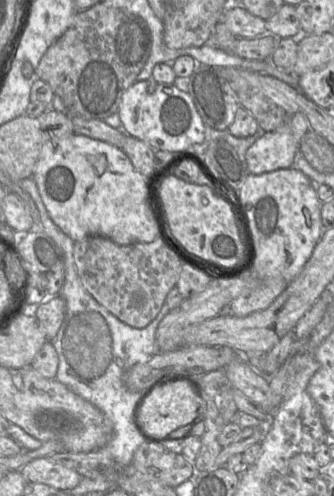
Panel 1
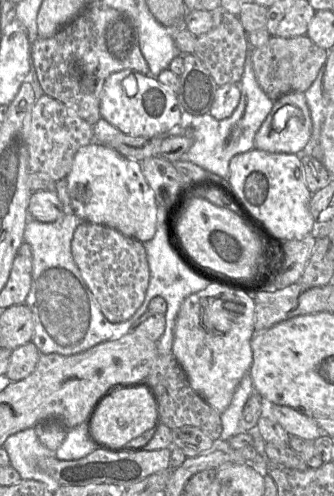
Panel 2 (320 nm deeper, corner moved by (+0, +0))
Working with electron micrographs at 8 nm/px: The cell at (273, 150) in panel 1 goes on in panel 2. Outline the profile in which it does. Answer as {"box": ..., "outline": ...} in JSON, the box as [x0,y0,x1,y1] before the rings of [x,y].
{"box":[254,92,312,154],"outline":[[[289,92],[274,100],[274,105],[254,138],[254,148],[271,153],[303,154],[312,131],[304,93]]]}

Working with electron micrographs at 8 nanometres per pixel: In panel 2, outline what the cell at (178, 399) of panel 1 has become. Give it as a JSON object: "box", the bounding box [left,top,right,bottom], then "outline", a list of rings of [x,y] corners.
{"box":[87,388,160,448],"outline":[[[146,388],[121,389],[106,398],[92,417],[87,429],[96,445],[117,448],[160,423],[154,395]]]}

